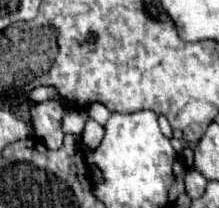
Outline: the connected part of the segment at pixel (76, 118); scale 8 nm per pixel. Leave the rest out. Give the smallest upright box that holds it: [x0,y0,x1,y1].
[62,108,86,134]

